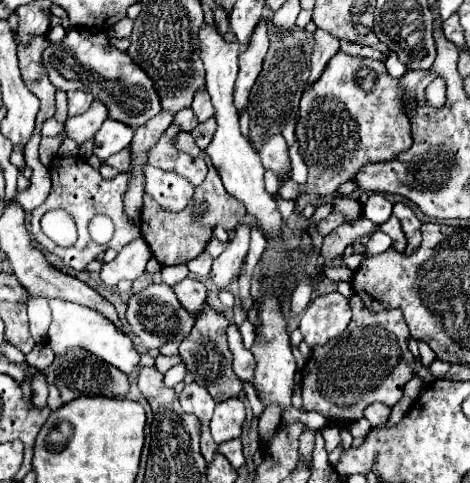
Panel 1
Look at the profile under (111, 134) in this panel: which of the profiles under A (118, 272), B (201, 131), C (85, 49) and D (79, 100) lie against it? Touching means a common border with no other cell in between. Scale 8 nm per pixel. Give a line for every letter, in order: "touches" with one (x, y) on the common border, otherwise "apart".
A: apart
B: apart
C: touches (121, 122)
D: apart

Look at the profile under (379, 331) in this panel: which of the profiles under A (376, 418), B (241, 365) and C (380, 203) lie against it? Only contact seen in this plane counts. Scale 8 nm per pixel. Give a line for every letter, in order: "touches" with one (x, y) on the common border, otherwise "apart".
A: touches (375, 402)
B: apart
C: apart

